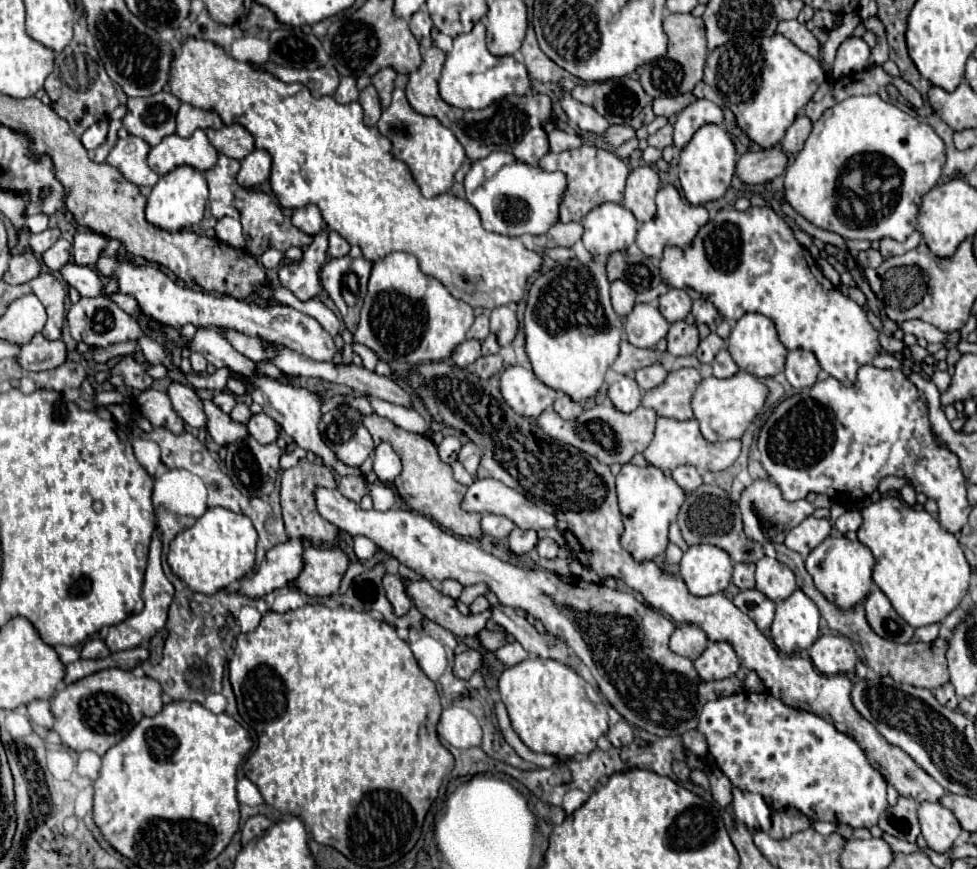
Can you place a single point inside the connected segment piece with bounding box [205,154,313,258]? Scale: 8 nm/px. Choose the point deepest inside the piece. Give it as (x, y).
(264, 225)

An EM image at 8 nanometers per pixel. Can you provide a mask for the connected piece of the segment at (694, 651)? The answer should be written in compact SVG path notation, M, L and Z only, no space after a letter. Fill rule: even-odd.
M683 624L683 626L675 628L675 632L671 634L671 644L669 646L675 654L685 656L689 660L695 660L703 654L707 644L709 644L709 638L699 626Z

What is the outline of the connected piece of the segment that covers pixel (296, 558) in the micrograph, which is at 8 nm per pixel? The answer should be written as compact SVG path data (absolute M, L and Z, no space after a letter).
M293 538L289 542L273 546L267 552L261 568L251 576L239 580L237 592L245 594L247 598L263 598L277 588L289 586L303 568L301 556L303 556L301 538Z

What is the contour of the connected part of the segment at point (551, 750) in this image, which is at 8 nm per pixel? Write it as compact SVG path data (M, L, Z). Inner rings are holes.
M527 658L499 676L499 696L507 706L513 730L533 752L555 756L589 754L597 748L599 736L607 732L607 710L599 694L575 670L557 660Z

